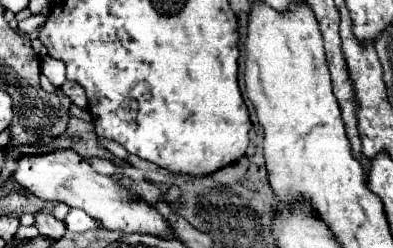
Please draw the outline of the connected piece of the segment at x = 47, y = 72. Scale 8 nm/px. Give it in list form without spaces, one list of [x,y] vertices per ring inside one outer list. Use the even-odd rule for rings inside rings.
[[[43,57],[41,59],[41,73],[57,87],[65,83],[65,65],[63,61],[57,61],[53,57]]]

